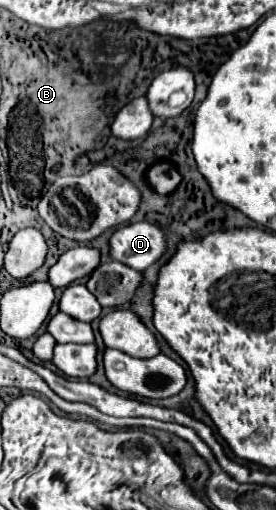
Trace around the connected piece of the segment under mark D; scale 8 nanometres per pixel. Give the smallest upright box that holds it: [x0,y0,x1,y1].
[111,222,167,270]

